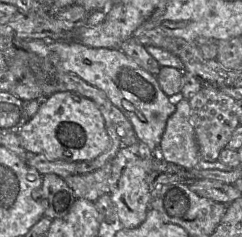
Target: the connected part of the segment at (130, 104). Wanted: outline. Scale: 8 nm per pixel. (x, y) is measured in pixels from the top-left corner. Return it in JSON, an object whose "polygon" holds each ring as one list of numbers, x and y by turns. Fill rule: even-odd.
{"polygon":[[72,40,27,41,27,50,48,60,58,70,74,73,88,84,102,90,130,120,140,143,153,153,160,145,168,118,176,106,161,89,155,75,137,65,120,49,93,48]]}

